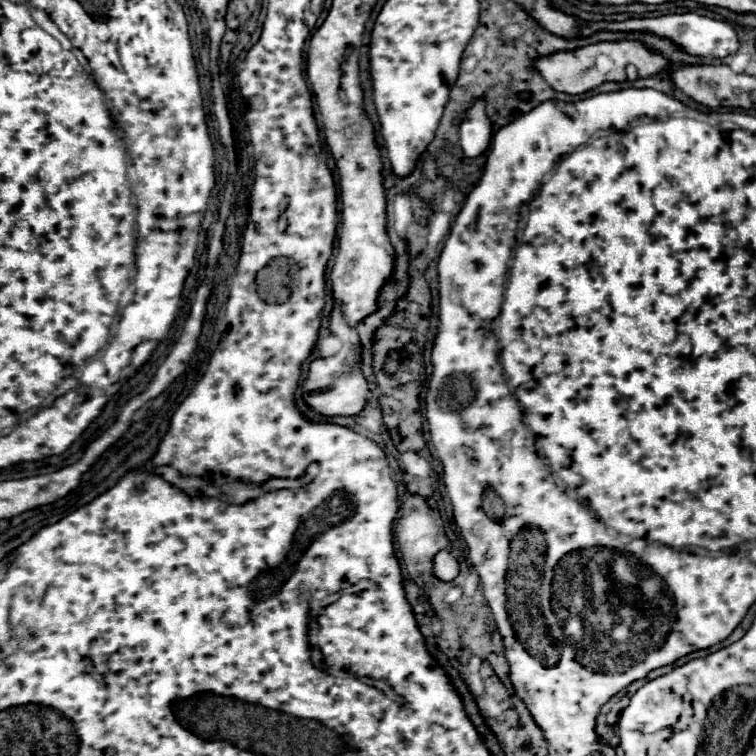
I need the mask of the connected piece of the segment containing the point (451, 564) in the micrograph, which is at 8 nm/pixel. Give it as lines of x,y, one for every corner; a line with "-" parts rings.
438,551
432,559
432,575
440,581
452,581
460,573
458,561
448,551

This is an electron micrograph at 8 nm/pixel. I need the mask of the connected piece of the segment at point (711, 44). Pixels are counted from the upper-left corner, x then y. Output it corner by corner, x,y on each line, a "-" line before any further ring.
696,13
670,14
664,17
652,17
652,19
626,19
622,23
616,21
596,21
596,23
588,23
580,33
582,35
592,35
594,31
600,29
610,29
610,31
652,31
660,37
668,37
674,43
678,43
680,47
684,47
684,51
692,53
692,55
712,55
712,57
726,57
730,53
734,53
738,49
738,35
734,31
732,25
728,25
726,21
718,21
718,19
710,19
710,17
702,17

